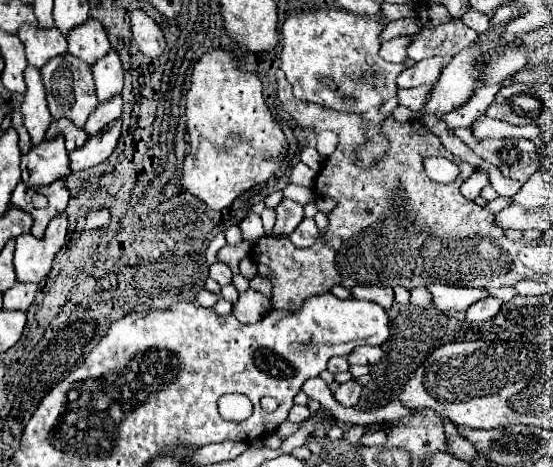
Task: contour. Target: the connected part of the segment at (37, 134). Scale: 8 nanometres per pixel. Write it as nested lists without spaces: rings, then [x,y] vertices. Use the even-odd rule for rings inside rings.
[[[28,64],[28,68],[24,70],[24,80],[26,80],[26,94],[20,110],[24,114],[24,124],[32,136],[32,144],[38,144],[40,140],[44,140],[48,124],[52,122],[46,102],[46,88],[40,70],[34,68],[32,64]]]

